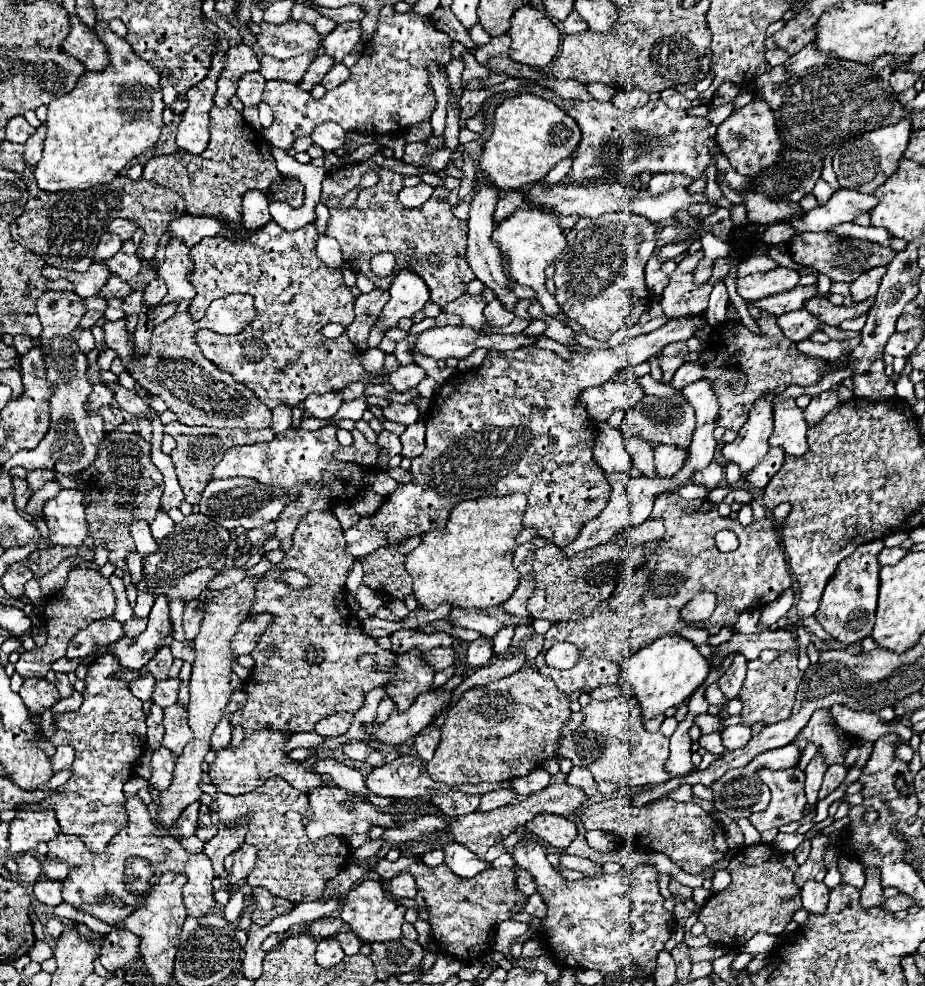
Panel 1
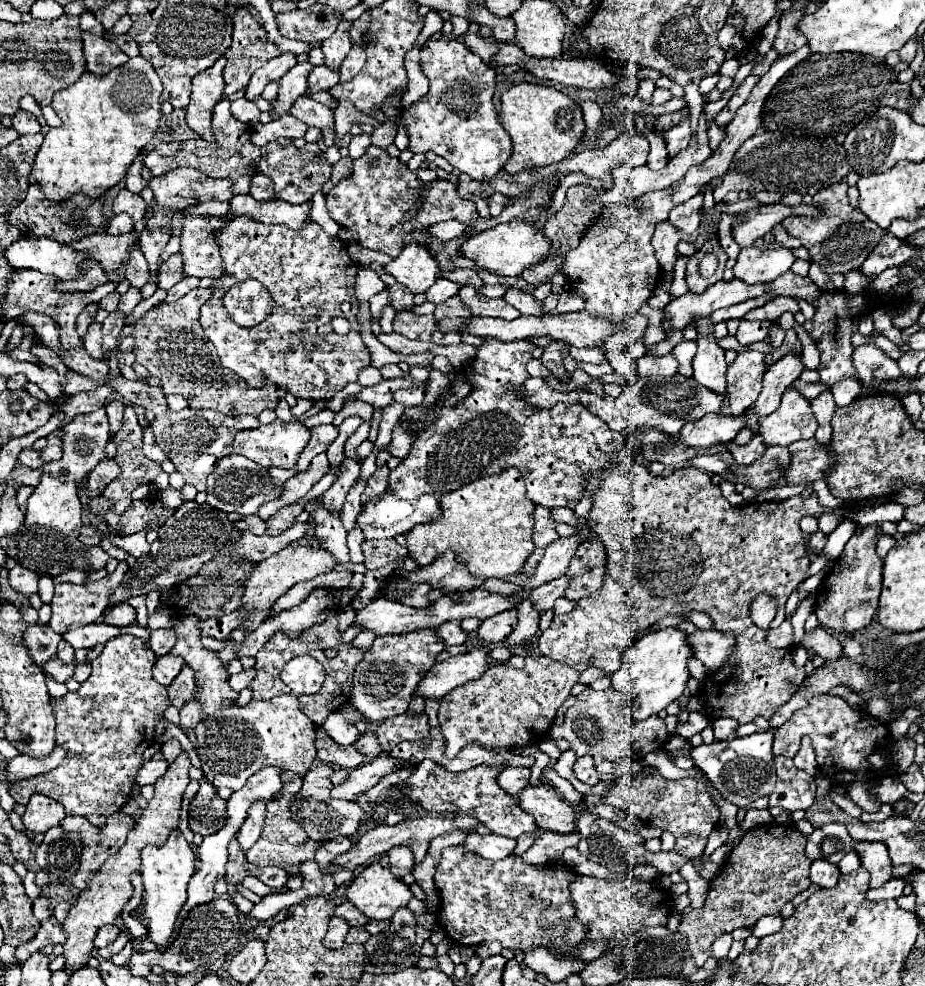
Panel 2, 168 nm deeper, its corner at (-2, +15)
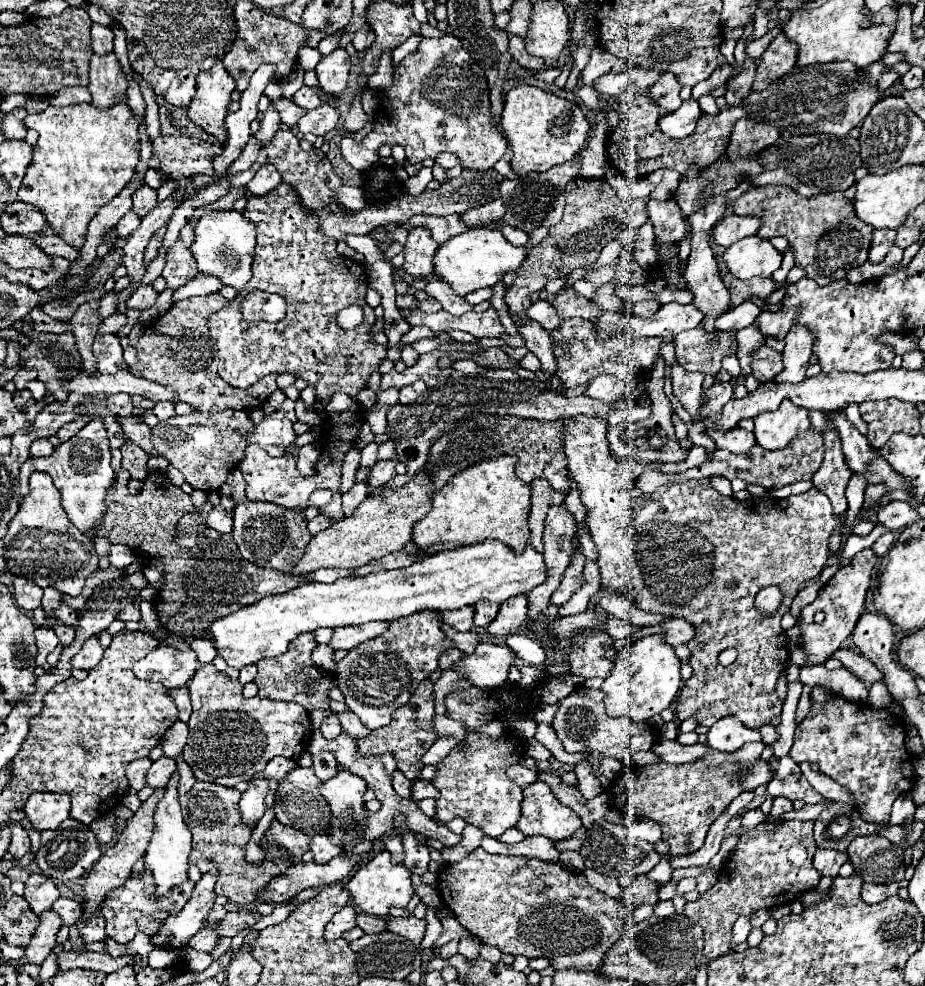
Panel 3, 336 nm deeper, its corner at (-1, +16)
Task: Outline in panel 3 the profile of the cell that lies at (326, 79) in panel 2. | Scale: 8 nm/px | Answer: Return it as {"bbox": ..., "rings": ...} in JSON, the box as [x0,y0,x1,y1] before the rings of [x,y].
{"bbox":[294,86,322,110],"rings":[[[302,86],[296,94],[294,94],[294,104],[298,104],[300,108],[304,108],[304,110],[314,110],[314,108],[318,108],[322,102],[320,102],[320,98],[318,98],[318,94],[312,90],[312,88],[308,88],[308,86]]]}

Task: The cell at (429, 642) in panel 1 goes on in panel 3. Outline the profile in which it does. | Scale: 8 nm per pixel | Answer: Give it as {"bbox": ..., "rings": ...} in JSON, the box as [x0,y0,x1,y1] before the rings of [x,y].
{"bbox":[474,600,498,626],"rings":[[[480,600],[476,606],[476,614],[474,614],[474,626],[488,626],[494,618],[496,618],[496,614],[498,614],[498,604],[494,604],[494,602],[488,602],[488,600]]]}

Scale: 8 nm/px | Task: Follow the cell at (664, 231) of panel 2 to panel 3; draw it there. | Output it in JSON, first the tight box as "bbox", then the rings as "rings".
{"bbox":[648,198,688,242],"rings":[[[650,198],[648,216],[650,216],[650,222],[654,224],[654,234],[658,242],[680,242],[688,232],[684,214],[678,208],[674,198],[664,202]]]}

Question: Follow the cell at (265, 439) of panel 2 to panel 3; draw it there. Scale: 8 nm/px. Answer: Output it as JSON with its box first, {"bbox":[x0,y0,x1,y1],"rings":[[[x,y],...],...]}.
{"bbox":[246,412,296,448],"rings":[[[274,412],[266,416],[252,434],[246,436],[248,444],[258,444],[262,448],[268,446],[290,446],[296,440],[292,430],[292,422],[286,418],[284,412]]]}

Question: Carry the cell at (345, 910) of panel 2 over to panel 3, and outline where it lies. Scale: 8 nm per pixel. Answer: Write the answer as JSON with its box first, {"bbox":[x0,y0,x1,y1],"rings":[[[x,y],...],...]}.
{"bbox":[356,914,386,934],"rings":[[[358,914],[356,924],[366,932],[366,934],[380,934],[386,930],[386,920],[384,918],[376,918],[370,914]]]}

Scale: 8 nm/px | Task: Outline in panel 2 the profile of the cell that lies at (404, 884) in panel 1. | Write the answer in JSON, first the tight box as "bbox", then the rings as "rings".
{"bbox":[389,847,415,877],"rings":[[[397,847],[397,849],[391,849],[389,853],[389,869],[395,877],[405,877],[413,871],[413,865],[415,865],[415,857],[411,853],[411,849],[407,847]]]}

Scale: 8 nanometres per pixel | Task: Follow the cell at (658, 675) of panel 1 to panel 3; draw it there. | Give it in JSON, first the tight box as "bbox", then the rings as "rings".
{"bbox":[600,634,680,722],"rings":[[[652,634],[626,646],[616,654],[614,666],[600,686],[606,694],[606,714],[614,718],[626,716],[632,722],[646,722],[666,710],[680,690],[680,664],[674,648],[664,642],[662,634]]]}

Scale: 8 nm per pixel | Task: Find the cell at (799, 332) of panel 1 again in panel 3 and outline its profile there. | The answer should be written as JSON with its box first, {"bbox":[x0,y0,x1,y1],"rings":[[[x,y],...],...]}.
{"bbox":[714,300,760,332],"rings":[[[750,300],[742,302],[742,306],[736,306],[736,308],[722,312],[722,316],[718,316],[718,320],[714,322],[714,330],[728,330],[728,332],[742,330],[758,318],[758,312],[760,310],[754,302],[750,302]]]}

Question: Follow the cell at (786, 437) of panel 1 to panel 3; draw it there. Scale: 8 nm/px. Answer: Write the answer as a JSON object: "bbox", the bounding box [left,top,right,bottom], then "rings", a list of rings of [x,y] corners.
{"bbox":[754,400,808,450],"rings":[[[784,400],[776,412],[764,412],[754,418],[756,444],[766,450],[784,448],[794,436],[806,432],[808,428],[808,410],[794,406],[790,400]]]}

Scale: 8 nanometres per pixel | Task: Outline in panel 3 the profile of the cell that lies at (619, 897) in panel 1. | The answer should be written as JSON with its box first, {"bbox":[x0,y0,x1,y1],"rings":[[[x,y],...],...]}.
{"bbox":[432,732,526,838],"rings":[[[468,732],[464,744],[456,746],[444,762],[440,762],[438,774],[432,784],[440,790],[440,798],[436,800],[436,820],[446,824],[454,818],[464,818],[468,824],[478,826],[488,836],[496,838],[504,830],[512,828],[520,818],[520,802],[522,802],[522,788],[518,788],[508,776],[508,766],[516,764],[526,752],[524,738],[504,732],[500,738],[492,740],[482,732]]]}

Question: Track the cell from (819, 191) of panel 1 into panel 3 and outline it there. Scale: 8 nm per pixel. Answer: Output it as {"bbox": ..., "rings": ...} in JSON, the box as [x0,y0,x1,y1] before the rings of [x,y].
{"bbox":[732,186,874,286],"rings":[[[762,186],[734,200],[732,212],[738,216],[758,216],[762,220],[758,230],[760,238],[784,236],[794,250],[796,266],[802,266],[806,278],[812,278],[820,286],[846,278],[852,268],[868,260],[874,228],[856,218],[854,204],[846,200],[842,192],[826,192],[806,198],[786,186]]]}

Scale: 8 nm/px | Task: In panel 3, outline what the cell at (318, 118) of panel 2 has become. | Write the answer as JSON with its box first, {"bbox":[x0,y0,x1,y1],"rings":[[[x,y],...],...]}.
{"bbox":[272,98,306,126],"rings":[[[278,98],[278,100],[274,100],[272,104],[274,104],[274,108],[278,108],[280,120],[282,120],[282,124],[286,124],[286,126],[294,126],[294,124],[306,114],[306,110],[302,112],[302,108],[296,106],[296,104],[294,104],[292,100],[288,100],[288,98]]]}

